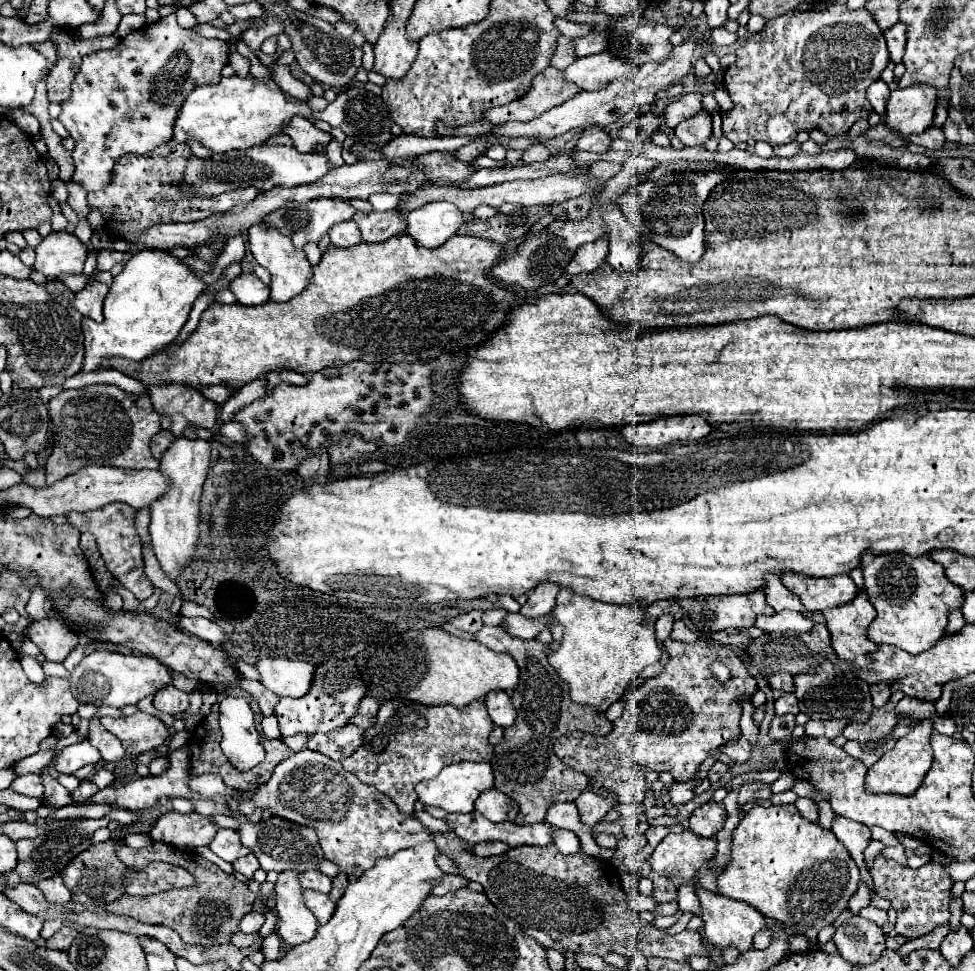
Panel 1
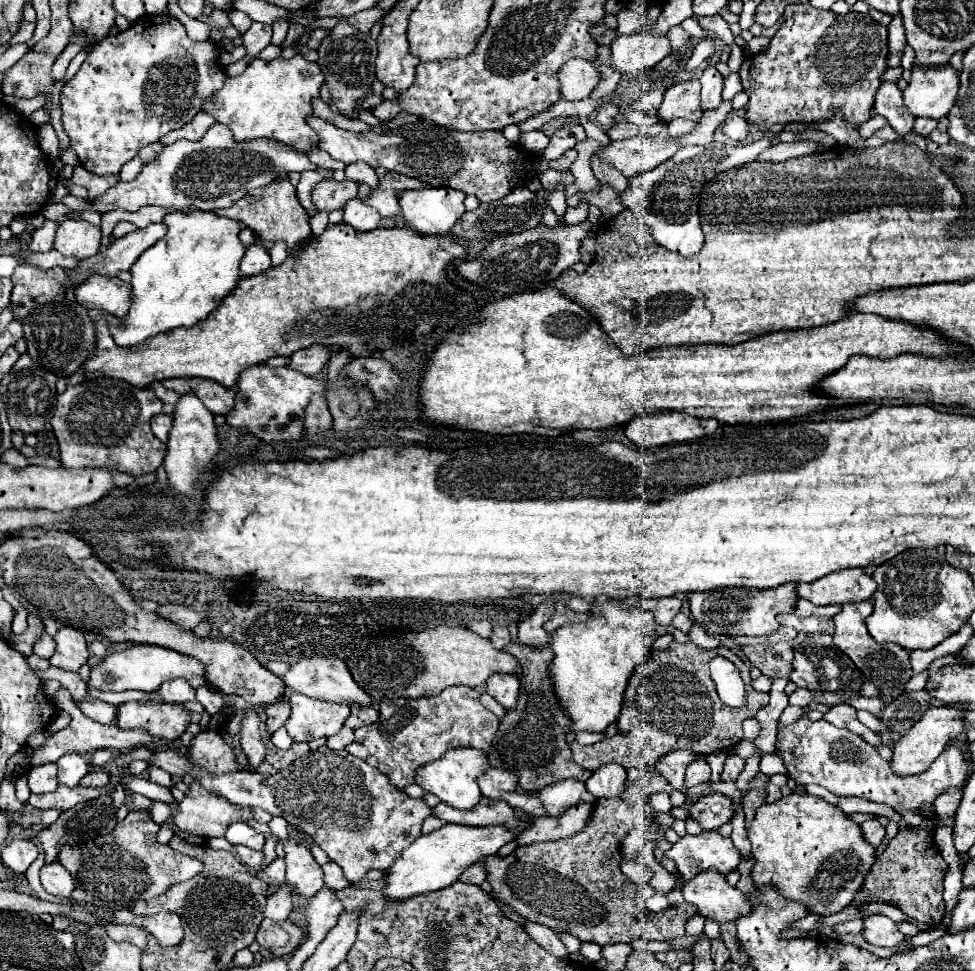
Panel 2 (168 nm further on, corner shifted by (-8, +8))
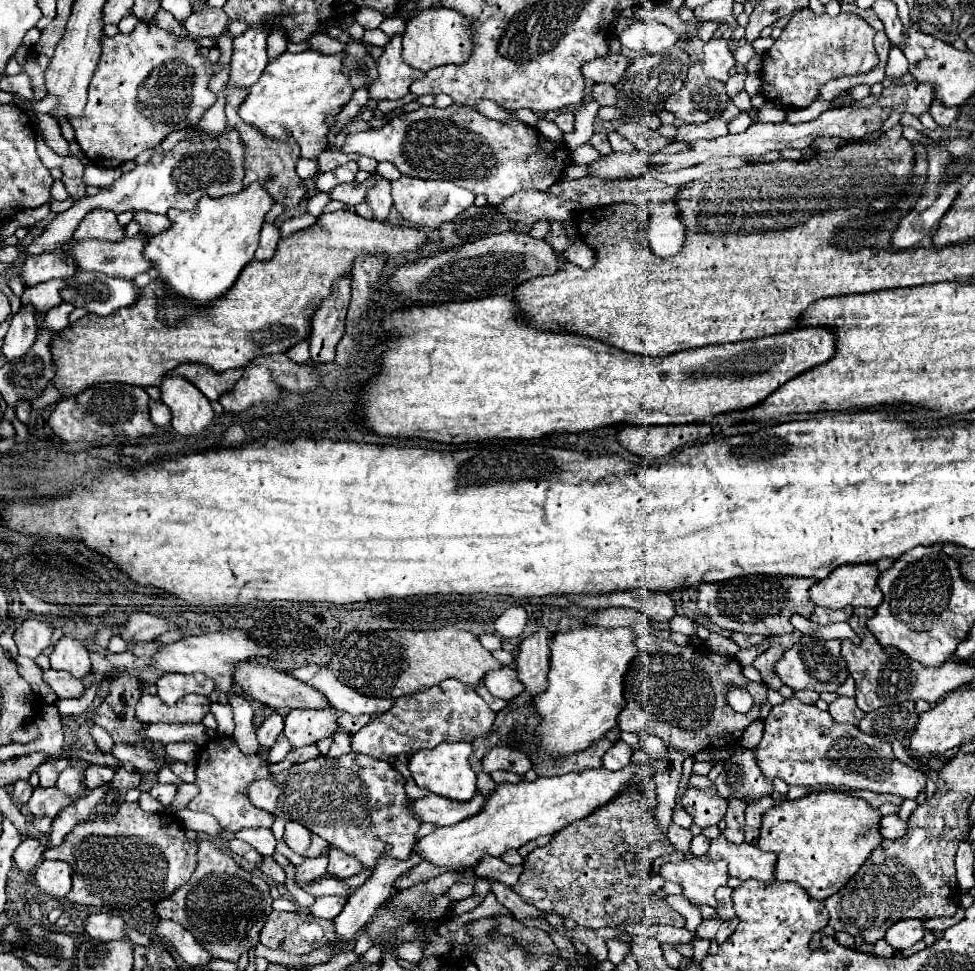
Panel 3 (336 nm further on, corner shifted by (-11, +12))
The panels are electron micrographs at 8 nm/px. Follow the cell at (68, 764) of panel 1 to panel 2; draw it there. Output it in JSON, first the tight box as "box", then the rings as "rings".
{"box":[56,753,90,787],"rings":[[[66,753],[56,763],[58,781],[68,787],[76,787],[80,779],[88,773],[88,763],[90,763],[90,757],[86,753]]]}

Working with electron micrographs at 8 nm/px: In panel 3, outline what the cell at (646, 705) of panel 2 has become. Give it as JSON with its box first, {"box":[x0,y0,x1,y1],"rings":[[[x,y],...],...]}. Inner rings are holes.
{"box":[617,637,767,755],"rings":[[[649,637],[643,645],[625,673],[623,695],[627,705],[617,717],[619,729],[649,731],[667,745],[685,751],[685,755],[739,743],[745,727],[759,717],[759,707],[767,701],[767,685],[745,679],[741,665],[733,657],[705,653],[691,645],[679,647],[659,637]],[[731,685],[745,689],[753,697],[749,713],[737,713],[727,703],[727,689]]]}

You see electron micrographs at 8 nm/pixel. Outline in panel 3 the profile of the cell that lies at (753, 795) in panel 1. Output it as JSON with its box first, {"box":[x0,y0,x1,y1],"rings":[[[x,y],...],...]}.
{"box":[745,797,775,845],"rings":[[[763,797],[763,799],[751,801],[747,805],[747,809],[745,809],[745,815],[747,815],[747,823],[745,823],[745,843],[757,845],[759,829],[761,829],[761,819],[763,819],[763,813],[769,809],[771,803],[775,803],[771,797]]]}

